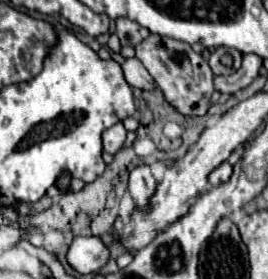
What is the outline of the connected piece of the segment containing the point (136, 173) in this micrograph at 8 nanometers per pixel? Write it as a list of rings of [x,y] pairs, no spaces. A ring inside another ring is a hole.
[[[147,165],[135,167],[129,175],[129,195],[133,197],[133,203],[139,211],[149,211],[149,199],[153,197],[157,189],[157,183],[151,175],[151,169]]]

